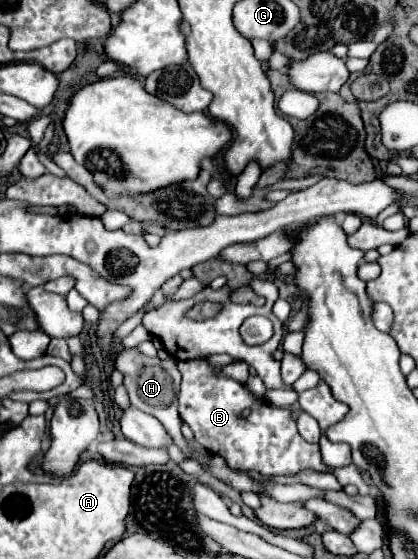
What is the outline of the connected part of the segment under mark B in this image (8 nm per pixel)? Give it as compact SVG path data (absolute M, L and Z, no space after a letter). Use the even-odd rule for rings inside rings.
M198 357L178 361L181 373L181 385L178 394L178 412L181 420L193 430L195 440L213 454L219 454L231 464L231 468L257 470L265 476L295 476L301 470L329 470L337 476L341 486L355 484L358 494L369 495L369 486L363 480L355 464L345 468L327 468L321 460L317 444L309 444L297 432L295 418L287 408L261 406L251 400L251 392L233 378L221 378L215 374L215 368L207 357ZM251 408L249 418L243 418L241 412Z

